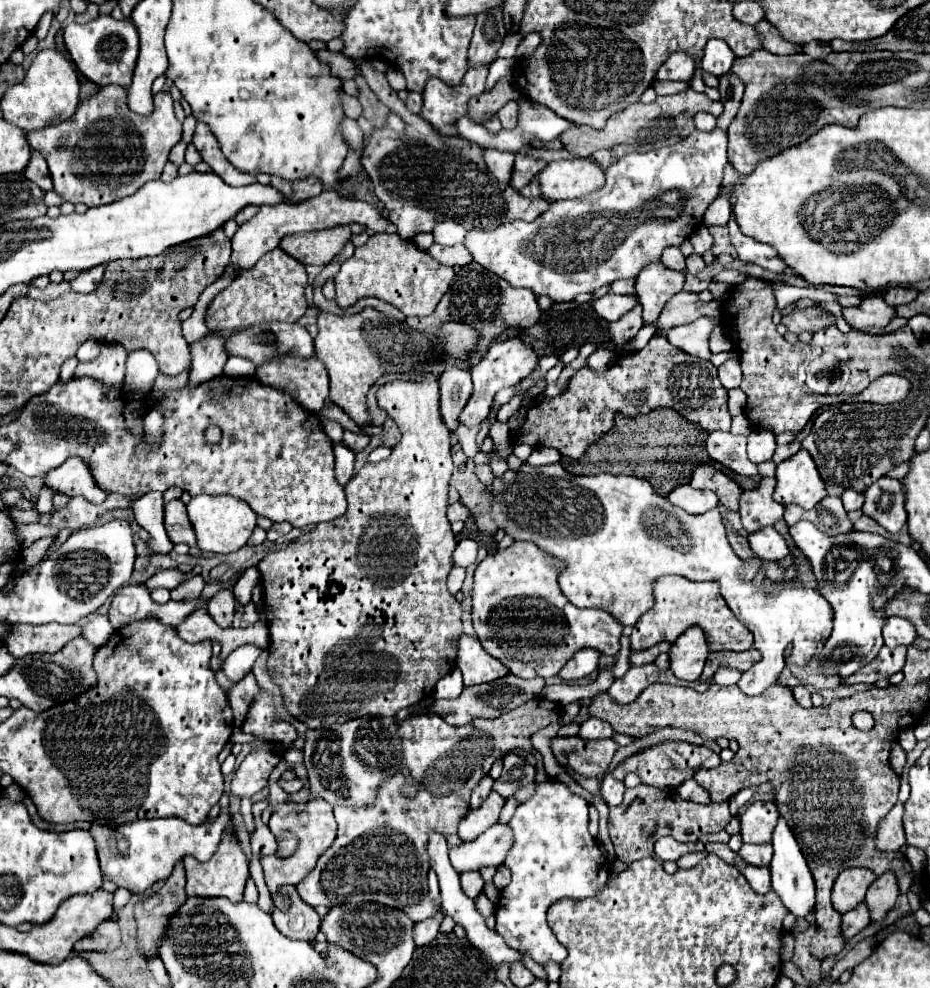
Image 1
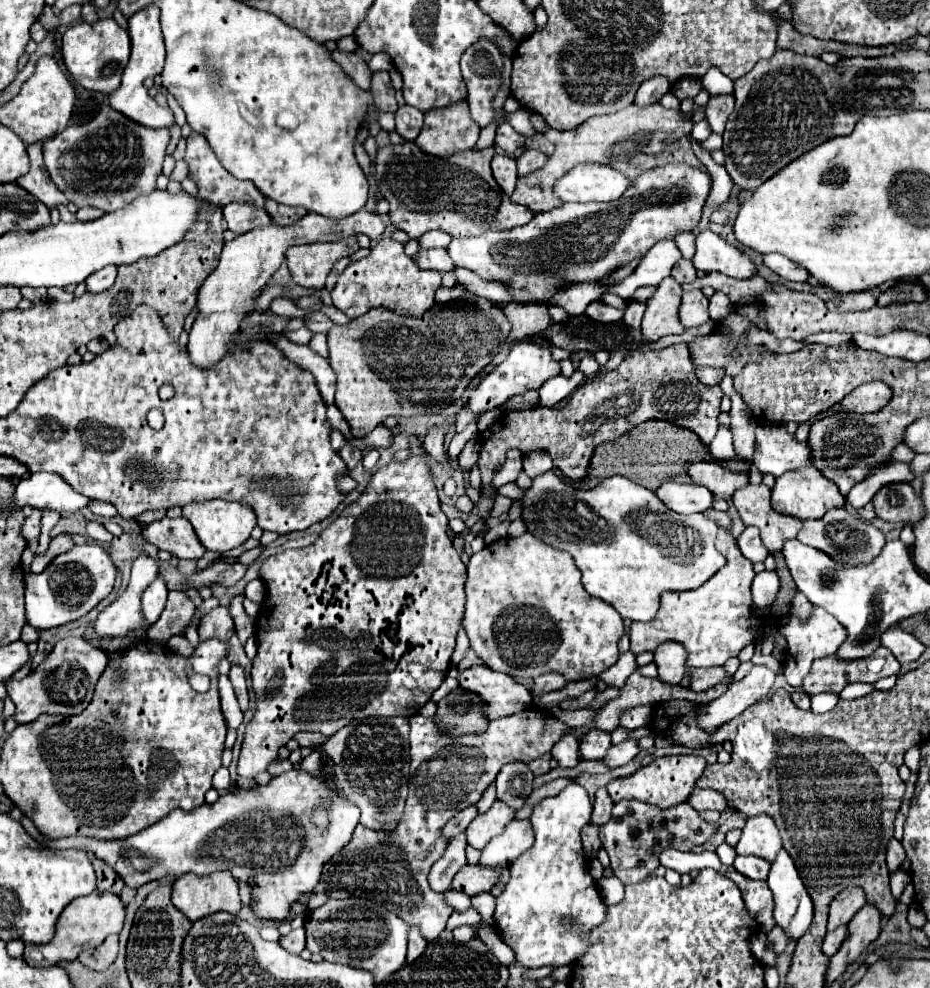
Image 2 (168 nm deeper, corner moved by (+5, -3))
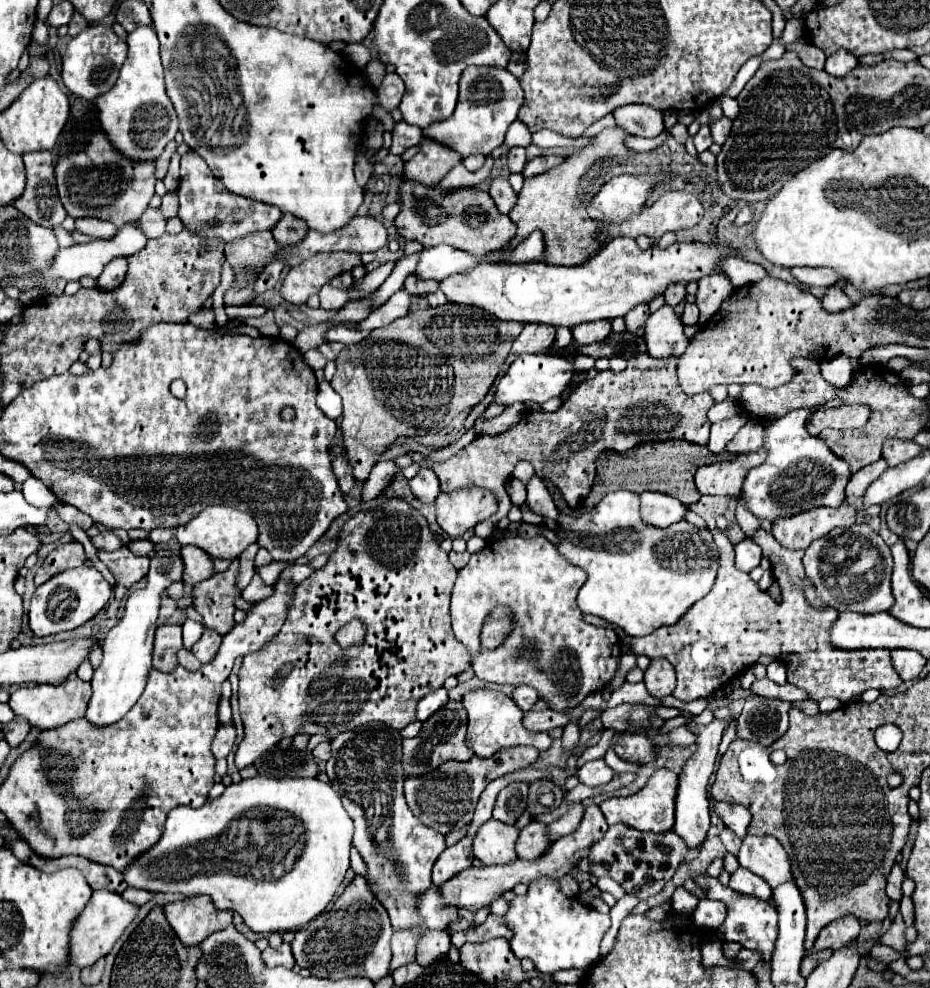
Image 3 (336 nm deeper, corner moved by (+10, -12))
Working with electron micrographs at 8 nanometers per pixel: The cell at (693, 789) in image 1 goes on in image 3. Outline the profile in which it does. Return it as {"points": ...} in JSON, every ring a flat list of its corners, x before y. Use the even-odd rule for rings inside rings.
{"points":[[715,801,713,811,725,823,725,827,729,827,737,837,745,837,747,825,751,821,751,813,743,805,731,805,725,801,719,801,719,803]]}

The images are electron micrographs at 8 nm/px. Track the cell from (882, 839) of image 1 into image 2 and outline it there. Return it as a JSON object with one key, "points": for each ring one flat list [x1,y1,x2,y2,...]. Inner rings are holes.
{"points":[[890,840,890,844,888,844,888,850,886,850,886,862,888,862,888,872,890,874,894,874,900,866,902,866,902,862,904,862,904,858,906,858,906,852,904,852,904,848,902,848,902,844,898,842,898,840]]}

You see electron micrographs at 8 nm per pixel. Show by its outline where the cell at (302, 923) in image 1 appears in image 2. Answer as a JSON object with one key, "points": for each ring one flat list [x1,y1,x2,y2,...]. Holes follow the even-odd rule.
{"points":[[296,928,292,930,286,938,280,940,280,946,286,948,290,954,300,954,306,946,306,936,304,936,304,928]]}

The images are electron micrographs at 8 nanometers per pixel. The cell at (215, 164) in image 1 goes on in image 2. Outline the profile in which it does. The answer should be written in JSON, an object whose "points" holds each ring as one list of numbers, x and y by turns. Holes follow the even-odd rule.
{"points":[[196,132,190,134,190,138,188,138,188,150,186,150,184,160,186,160,186,164,188,164,188,176,196,180,200,200,208,200,208,202,212,202,212,204,216,204,216,206,220,206,220,208,224,208,224,206,230,204,230,202,252,204,252,206,256,206,256,208,264,208,264,204,266,204,264,194,262,194,252,182,234,178,234,176,220,164,220,160,216,158,214,150,210,148,208,140,206,140,202,134,196,134]]}

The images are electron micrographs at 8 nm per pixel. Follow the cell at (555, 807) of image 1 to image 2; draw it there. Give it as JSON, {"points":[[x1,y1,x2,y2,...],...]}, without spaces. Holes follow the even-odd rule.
{"points":[[580,784,566,786,558,796,546,798,534,806,534,814,530,816,536,842,530,850,526,850,516,862,510,864,510,882,506,884,504,894,500,894,494,920,500,938,516,952,516,958,522,966,540,968,540,966,564,966,576,962,590,948,590,930,606,920,608,906,602,902,602,896,596,888,594,878,586,870,586,858,582,852,580,830,590,822,592,804,588,792],[530,910,530,912,528,912],[546,916,546,918,540,918],[544,920,546,924,538,924],[524,924,532,926,524,936]]}

